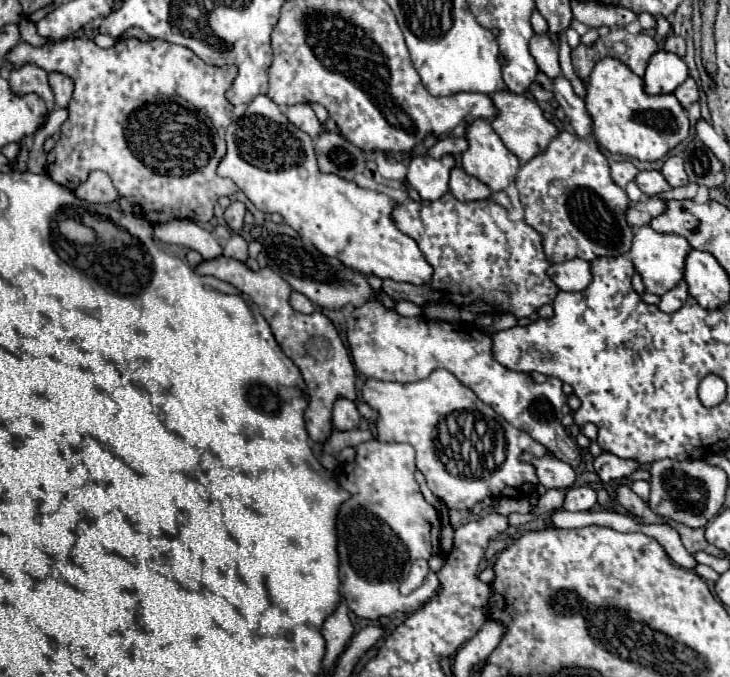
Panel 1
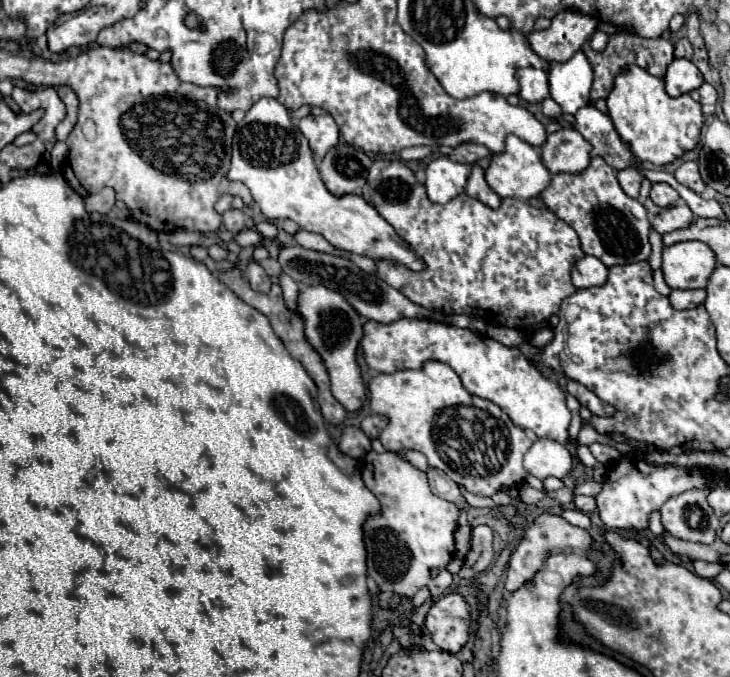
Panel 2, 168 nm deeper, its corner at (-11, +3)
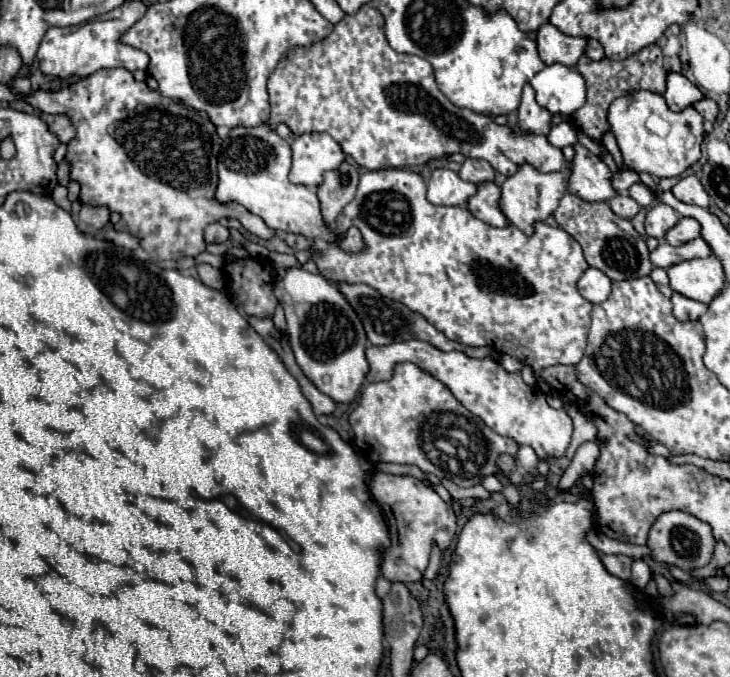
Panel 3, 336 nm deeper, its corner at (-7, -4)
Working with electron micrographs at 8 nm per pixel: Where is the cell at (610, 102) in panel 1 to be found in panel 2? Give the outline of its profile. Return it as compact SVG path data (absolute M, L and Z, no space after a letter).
M638 65L624 67L616 75L614 87L606 97L606 105L620 139L630 147L634 159L638 161L666 165L694 149L700 141L700 129L704 123L702 107L690 95L670 97L664 91L664 81L652 77Z

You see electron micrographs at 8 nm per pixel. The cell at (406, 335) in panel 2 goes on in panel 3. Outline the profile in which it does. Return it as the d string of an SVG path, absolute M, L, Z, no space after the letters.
M408 340L390 346L370 346L366 348L366 358L370 364L370 372L366 376L368 382L390 380L392 368L396 364L412 362L420 370L440 380L466 410L478 416L496 434L512 438L518 444L532 446L540 460L562 458L566 454L572 438L572 418L564 410L554 410L552 406L548 406L544 394L536 388L526 386L520 374L504 372L500 362L472 360L462 352L440 352L438 348L432 348L432 344L422 340Z

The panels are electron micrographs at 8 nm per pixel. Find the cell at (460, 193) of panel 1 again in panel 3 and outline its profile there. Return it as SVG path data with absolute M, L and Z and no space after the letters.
M480 184L476 196L472 196L472 200L468 200L468 210L482 222L496 226L496 228L504 228L508 226L508 218L504 216L504 212L500 210L500 188L496 184Z

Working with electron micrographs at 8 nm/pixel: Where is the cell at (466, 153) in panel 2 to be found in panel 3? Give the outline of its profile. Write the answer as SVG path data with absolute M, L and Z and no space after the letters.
M468 158L462 164L462 168L460 168L460 176L464 176L464 180L468 180L468 182L472 182L472 184L478 186L478 184L494 180L494 168L486 160Z

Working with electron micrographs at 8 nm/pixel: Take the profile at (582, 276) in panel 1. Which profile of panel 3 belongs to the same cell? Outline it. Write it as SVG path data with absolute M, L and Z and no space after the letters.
M588 268L578 280L580 294L592 304L604 302L610 296L610 286L612 286L612 280L602 270L596 270L596 268Z

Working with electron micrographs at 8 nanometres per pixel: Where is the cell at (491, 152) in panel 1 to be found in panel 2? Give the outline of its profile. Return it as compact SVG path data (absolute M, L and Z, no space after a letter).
M508 135L504 151L490 157L490 165L486 169L486 181L502 199L514 197L514 199L526 201L530 197L536 197L540 191L548 187L550 171L542 165L540 153L536 147L528 145L526 141L520 141L516 135Z

